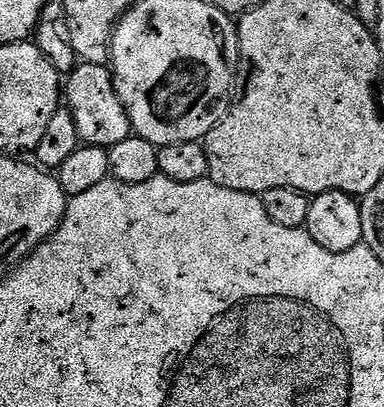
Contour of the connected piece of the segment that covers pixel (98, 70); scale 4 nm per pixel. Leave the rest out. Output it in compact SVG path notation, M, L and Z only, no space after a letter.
M80 62L66 78L66 108L74 116L81 143L86 146L110 148L133 137L134 131L126 108L114 88L112 71L108 66Z

